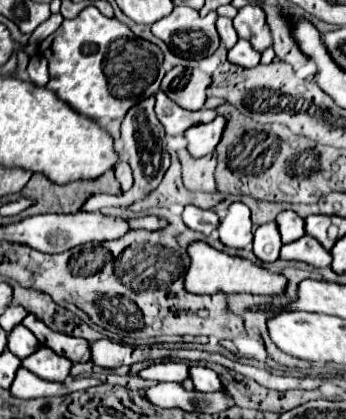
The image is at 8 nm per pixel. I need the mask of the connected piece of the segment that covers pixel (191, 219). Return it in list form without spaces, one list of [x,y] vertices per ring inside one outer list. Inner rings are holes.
[[[186,205],[182,217],[184,217],[184,223],[186,223],[190,229],[200,231],[200,233],[204,233],[204,235],[210,235],[210,233],[218,227],[218,223],[220,223],[220,219],[218,219],[218,215],[216,215],[214,211],[200,209],[200,207],[196,207],[196,205]]]

